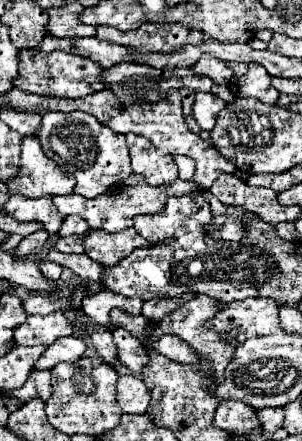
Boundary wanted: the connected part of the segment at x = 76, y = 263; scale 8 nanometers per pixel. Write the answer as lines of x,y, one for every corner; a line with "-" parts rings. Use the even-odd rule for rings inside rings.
49,250
47,258
53,260
53,262
59,262
61,266
73,270
77,276
81,276
81,278
93,282
93,284
99,284
99,286
103,284
103,272
105,272
105,268
99,262
91,260
87,254
85,256
67,256
63,252

